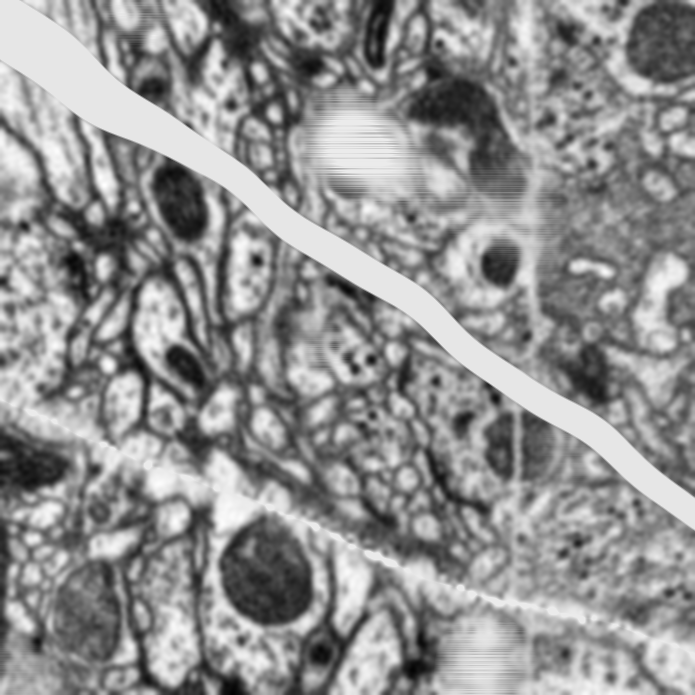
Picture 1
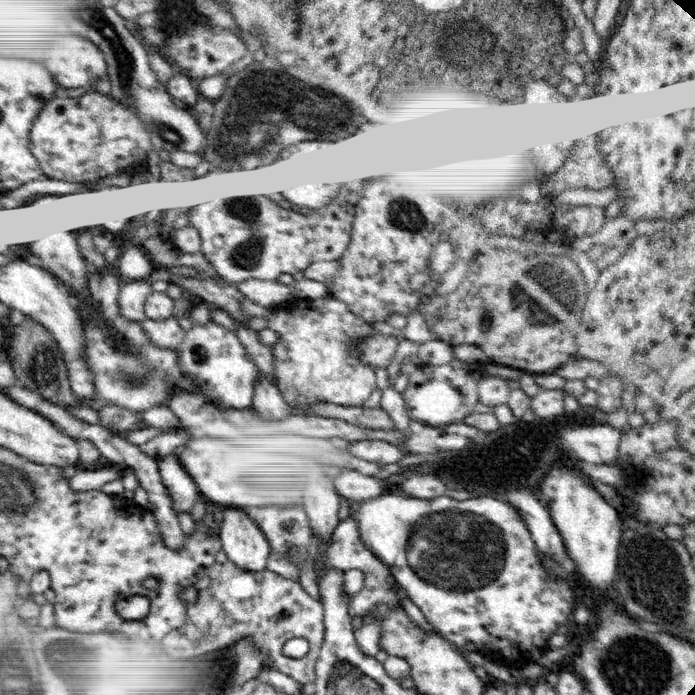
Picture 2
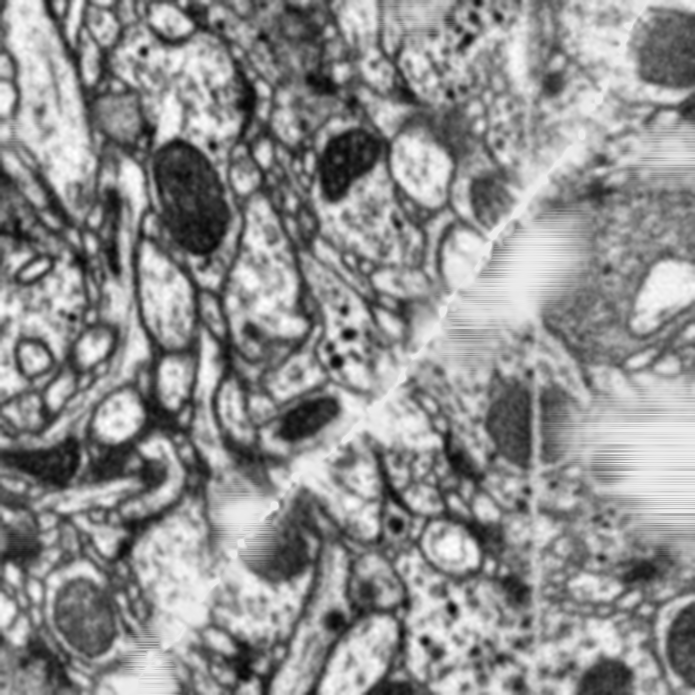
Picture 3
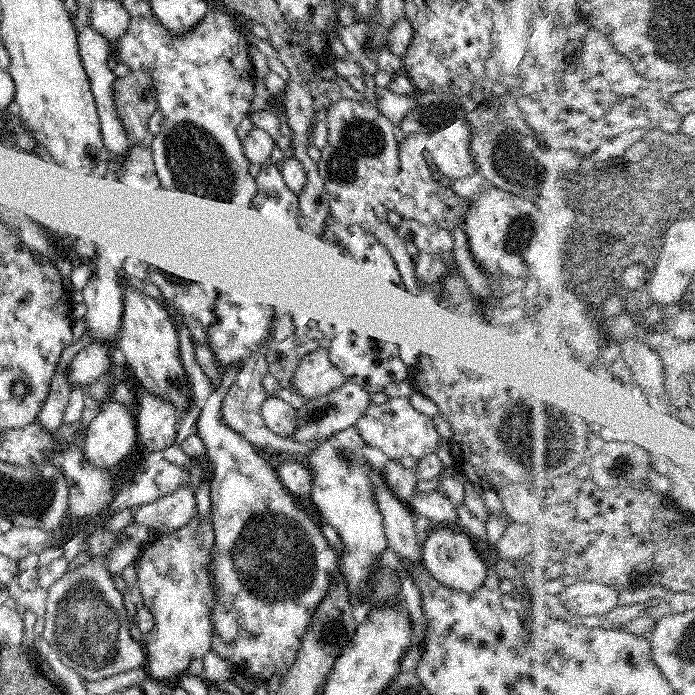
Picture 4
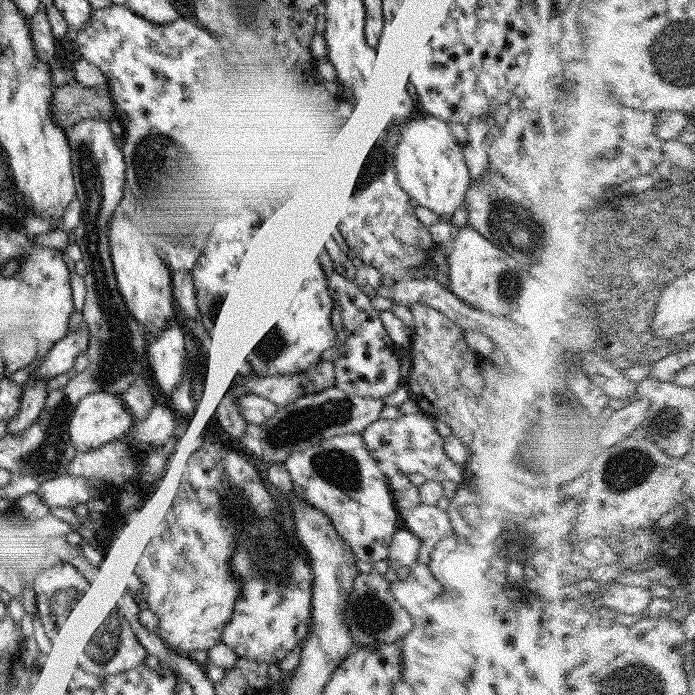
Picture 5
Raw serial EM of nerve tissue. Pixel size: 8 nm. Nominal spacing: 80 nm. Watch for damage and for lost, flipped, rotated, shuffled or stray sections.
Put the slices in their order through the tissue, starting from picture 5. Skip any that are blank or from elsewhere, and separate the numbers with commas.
5, 3, 4, 1, 2

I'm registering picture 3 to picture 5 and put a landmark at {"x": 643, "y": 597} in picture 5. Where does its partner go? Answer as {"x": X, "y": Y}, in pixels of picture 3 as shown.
{"x": 620, "y": 585}

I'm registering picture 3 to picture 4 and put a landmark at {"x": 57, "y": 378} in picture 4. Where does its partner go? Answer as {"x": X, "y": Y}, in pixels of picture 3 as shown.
{"x": 74, "y": 348}

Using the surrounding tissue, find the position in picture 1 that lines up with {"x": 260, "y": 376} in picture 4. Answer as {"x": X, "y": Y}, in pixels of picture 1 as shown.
{"x": 242, "y": 375}

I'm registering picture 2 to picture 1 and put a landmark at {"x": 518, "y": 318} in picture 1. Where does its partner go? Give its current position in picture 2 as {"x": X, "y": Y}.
{"x": 455, "y": 239}

